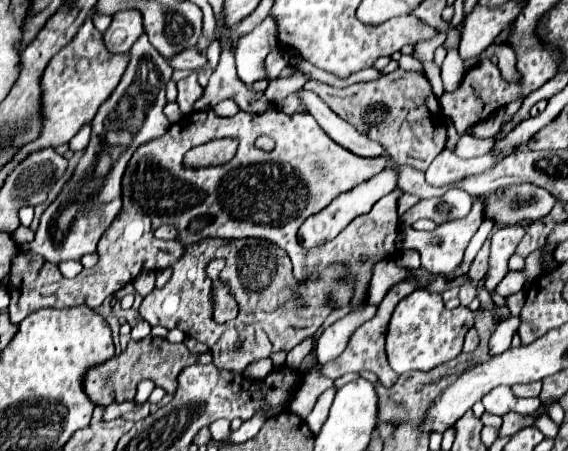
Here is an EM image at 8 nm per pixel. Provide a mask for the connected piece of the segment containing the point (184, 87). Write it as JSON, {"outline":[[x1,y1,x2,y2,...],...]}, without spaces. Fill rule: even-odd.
{"outline":[[190,73,186,79,178,81,178,99,176,99,176,103,180,105,180,111,184,115,192,113,192,105,202,97,202,93,204,93,204,87,198,83,196,73]]}

